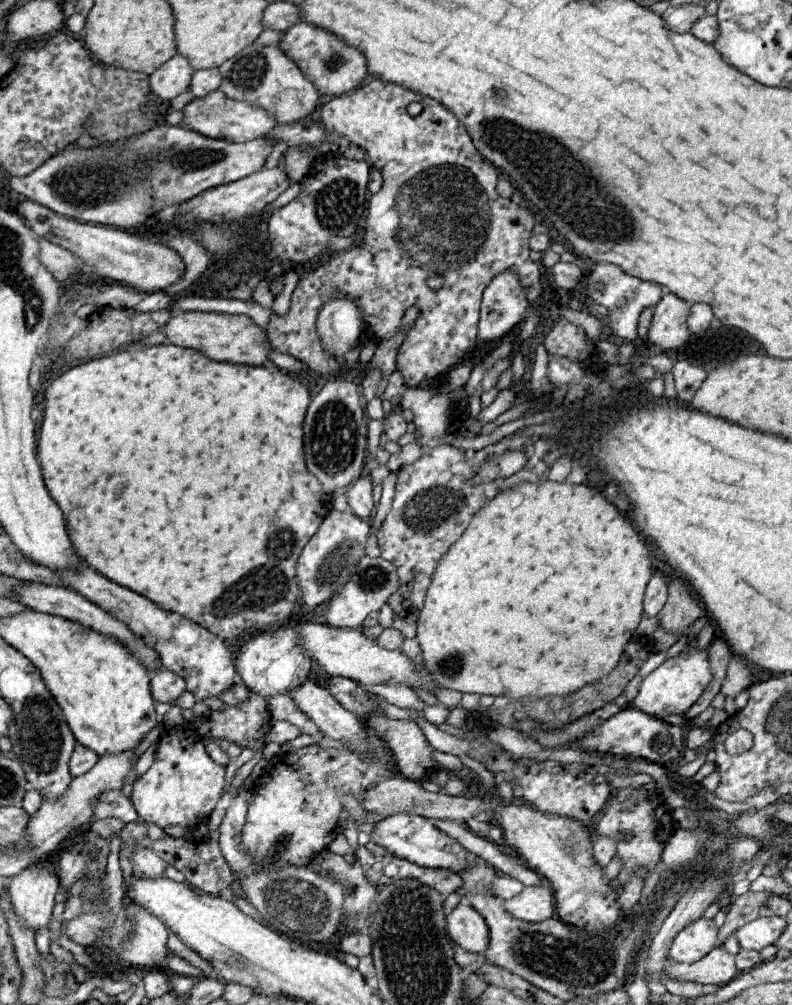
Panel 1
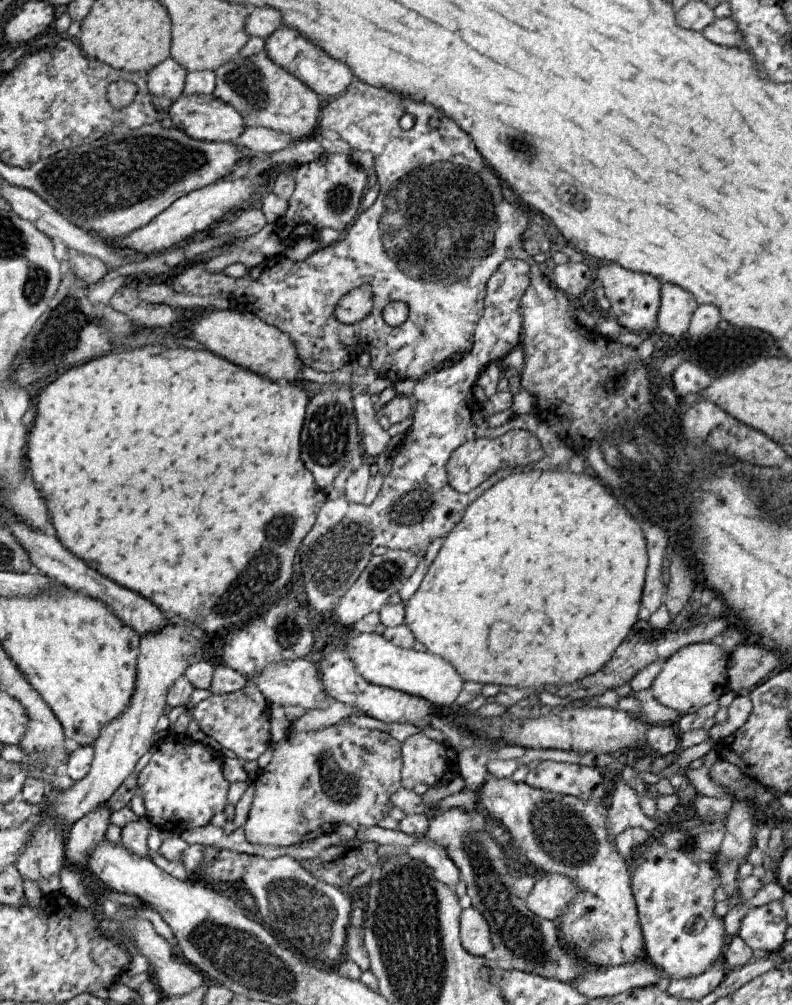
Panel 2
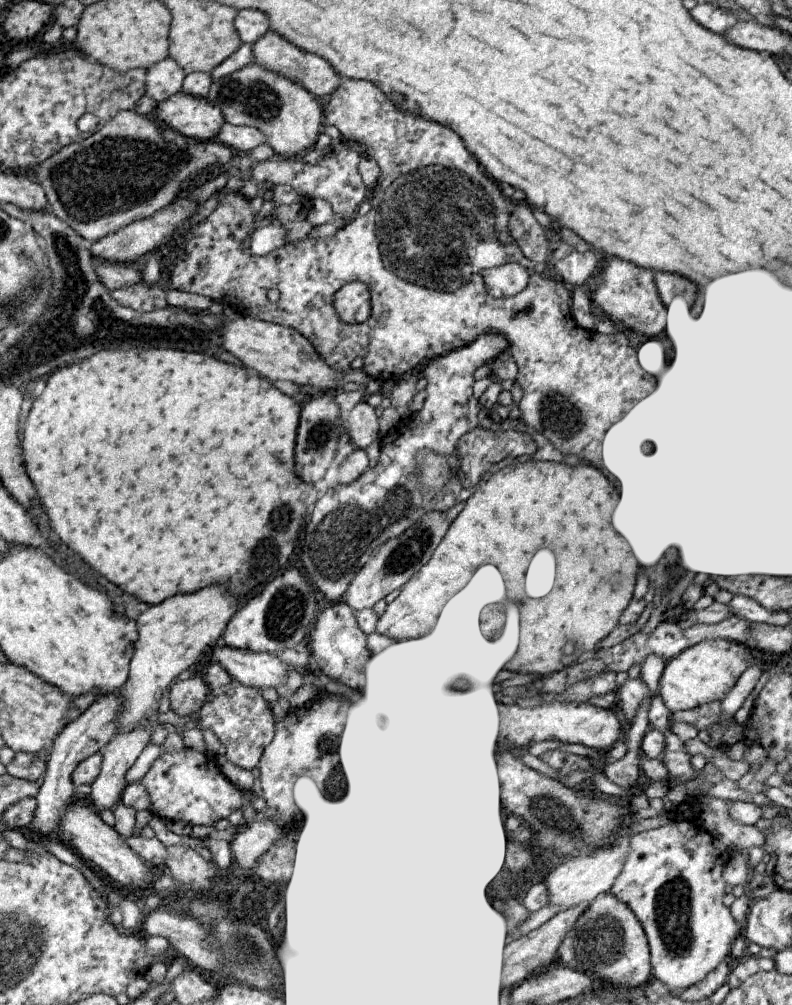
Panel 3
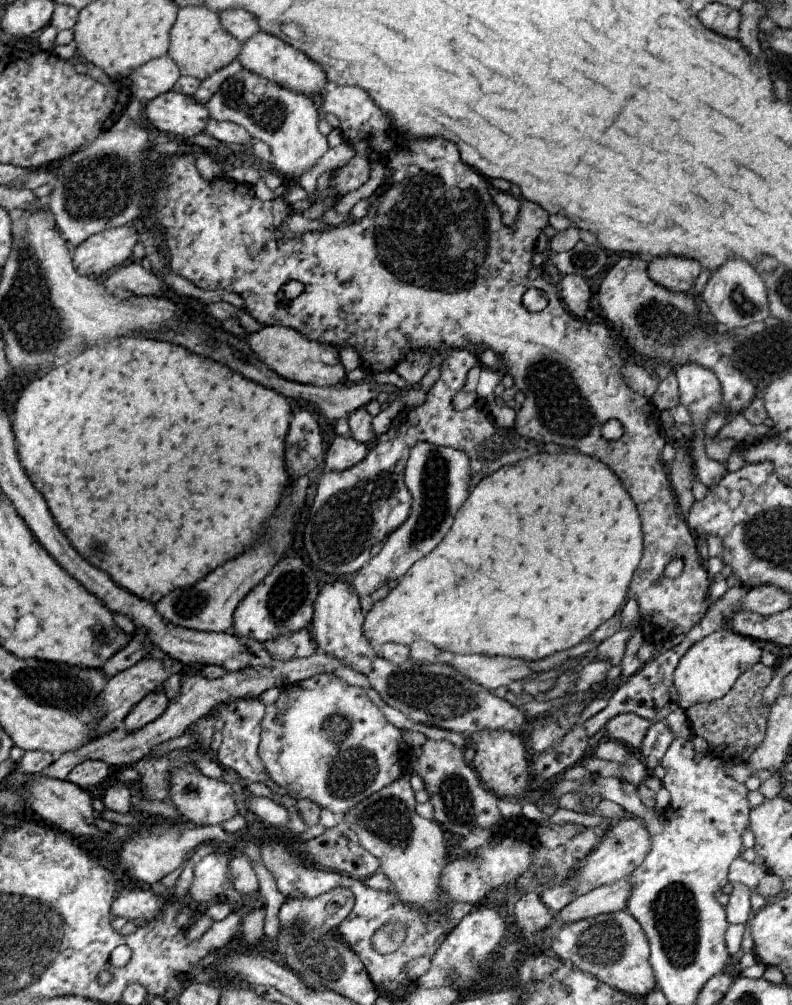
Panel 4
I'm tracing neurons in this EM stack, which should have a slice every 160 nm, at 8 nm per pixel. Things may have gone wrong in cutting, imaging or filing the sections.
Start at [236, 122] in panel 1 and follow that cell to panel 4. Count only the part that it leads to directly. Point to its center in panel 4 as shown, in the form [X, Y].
[172, 113]

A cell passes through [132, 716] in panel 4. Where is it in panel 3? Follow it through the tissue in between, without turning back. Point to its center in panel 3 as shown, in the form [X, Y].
[125, 750]

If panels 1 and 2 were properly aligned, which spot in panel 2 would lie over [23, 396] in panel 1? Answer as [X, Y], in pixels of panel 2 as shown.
[23, 396]

